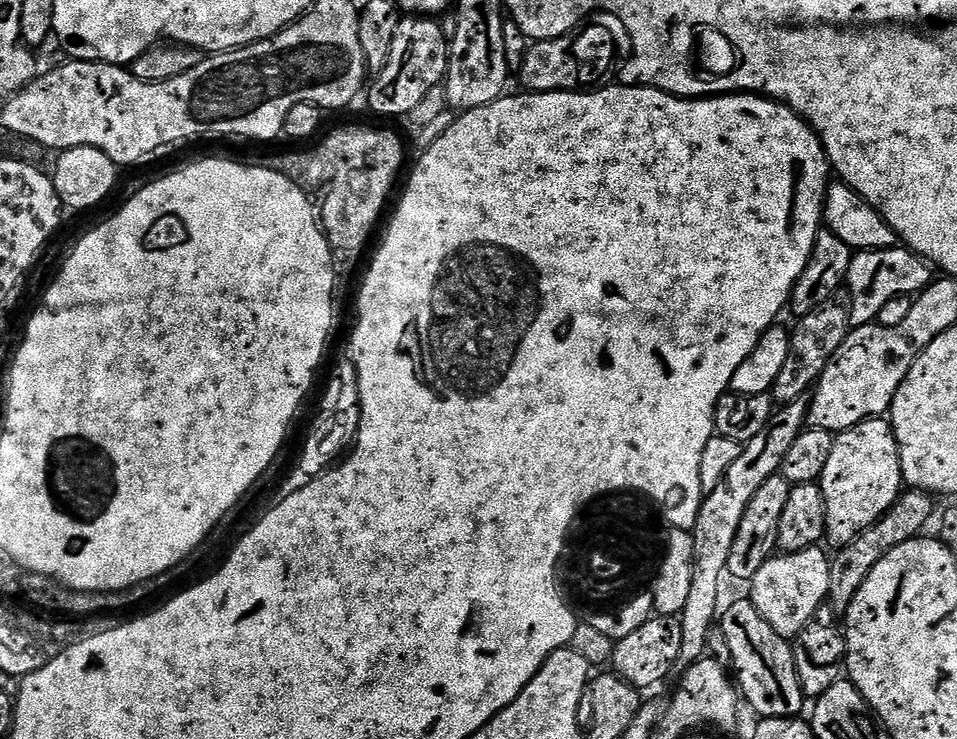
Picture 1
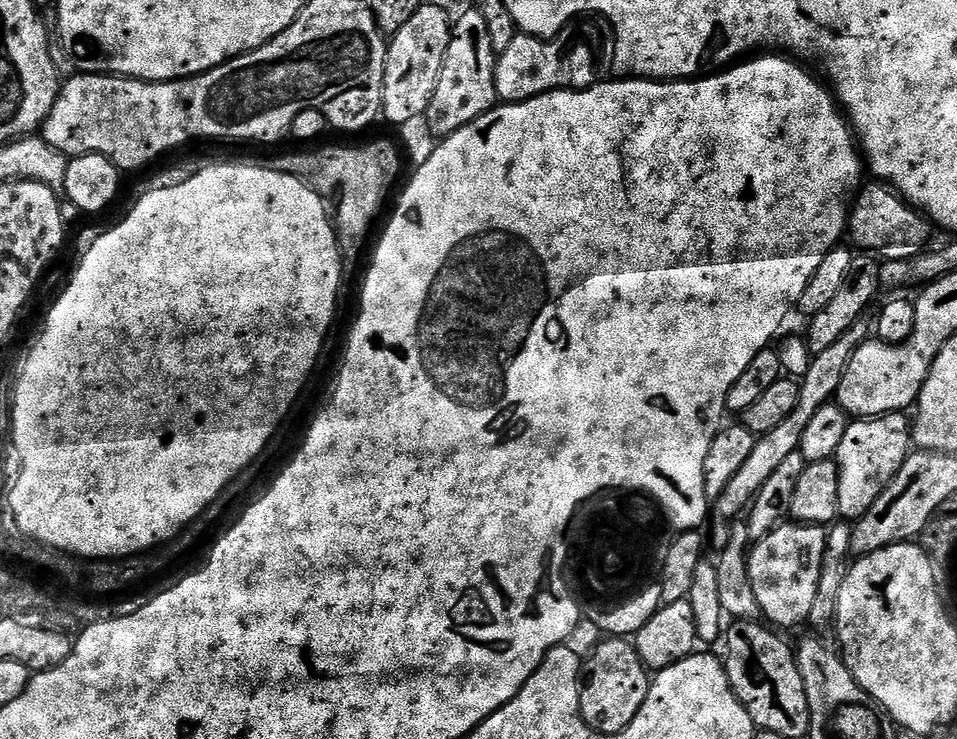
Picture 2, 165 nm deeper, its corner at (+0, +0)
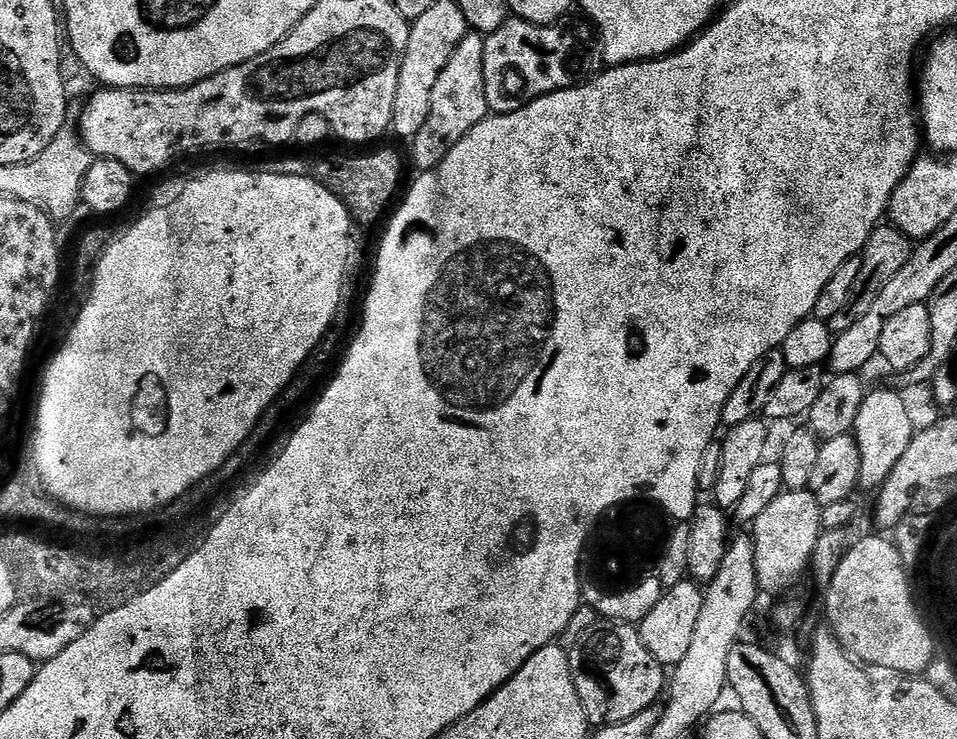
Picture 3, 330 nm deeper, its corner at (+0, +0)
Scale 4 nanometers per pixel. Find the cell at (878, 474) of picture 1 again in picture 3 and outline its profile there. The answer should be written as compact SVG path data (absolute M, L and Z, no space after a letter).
M880 388L877 392L869 391L862 402L862 410L858 410L854 435L858 442L858 454L862 454L860 488L879 490L886 478L890 478L894 466L898 466L898 458L906 454L906 446L910 446L914 435L912 412L908 409L907 402L888 388Z

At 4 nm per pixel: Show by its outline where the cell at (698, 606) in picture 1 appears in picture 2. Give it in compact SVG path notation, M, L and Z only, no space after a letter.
M861 322L850 326L850 330L846 330L846 334L842 334L842 338L838 338L838 342L834 342L827 350L822 350L822 354L812 357L810 370L806 370L806 374L799 377L800 397L798 406L794 406L790 418L786 418L786 422L781 422L776 429L770 430L770 434L757 439L754 454L750 454L750 458L746 458L742 470L738 470L738 474L734 474L734 478L730 478L730 486L726 486L726 490L714 502L714 520L716 516L717 522L720 523L712 528L712 540L717 544L717 549L721 550L727 546L730 529L728 523L743 517L751 508L758 490L762 490L762 486L766 486L770 474L774 474L774 470L789 454L800 451L802 430L806 430L806 425L814 419L814 414L818 414L818 410L822 410L822 406L833 403L838 386L842 386L842 374L846 374L849 358L854 354L854 350L858 350L860 344L869 339L870 328L869 325L868 328L866 325L867 323Z

